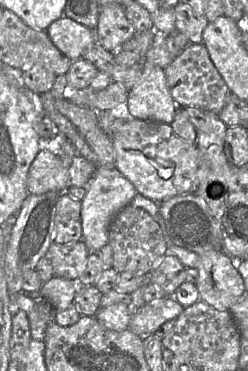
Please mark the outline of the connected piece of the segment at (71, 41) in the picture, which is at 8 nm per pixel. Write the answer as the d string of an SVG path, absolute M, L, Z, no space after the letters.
M66 16L52 22L46 32L53 44L72 61L81 59L83 53L98 41L97 31Z

